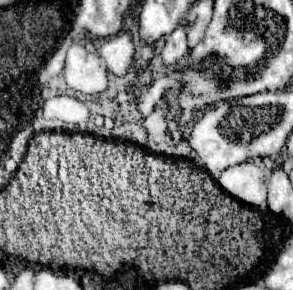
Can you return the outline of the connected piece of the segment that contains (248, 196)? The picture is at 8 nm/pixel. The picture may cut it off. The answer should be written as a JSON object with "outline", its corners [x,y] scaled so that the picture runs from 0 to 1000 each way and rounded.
{"outline":[[[826,559],[771,579],[744,634],[799,683],[881,724],[908,717],[908,607],[867,559]]]}

